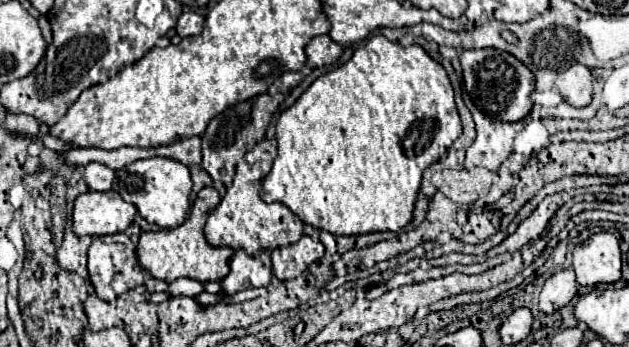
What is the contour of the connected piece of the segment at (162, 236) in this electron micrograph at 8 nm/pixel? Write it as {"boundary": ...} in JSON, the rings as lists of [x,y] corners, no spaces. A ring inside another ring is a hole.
{"boundary":[[[205,187],[197,195],[197,199],[191,207],[191,215],[181,227],[141,233],[139,243],[137,243],[137,261],[139,261],[141,269],[149,271],[155,279],[161,279],[167,283],[181,279],[181,277],[197,279],[197,281],[221,281],[229,273],[229,261],[235,251],[229,247],[223,247],[223,249],[211,247],[203,235],[205,221],[207,221],[209,213],[219,205],[219,201],[221,201],[219,193],[213,187]]]}

